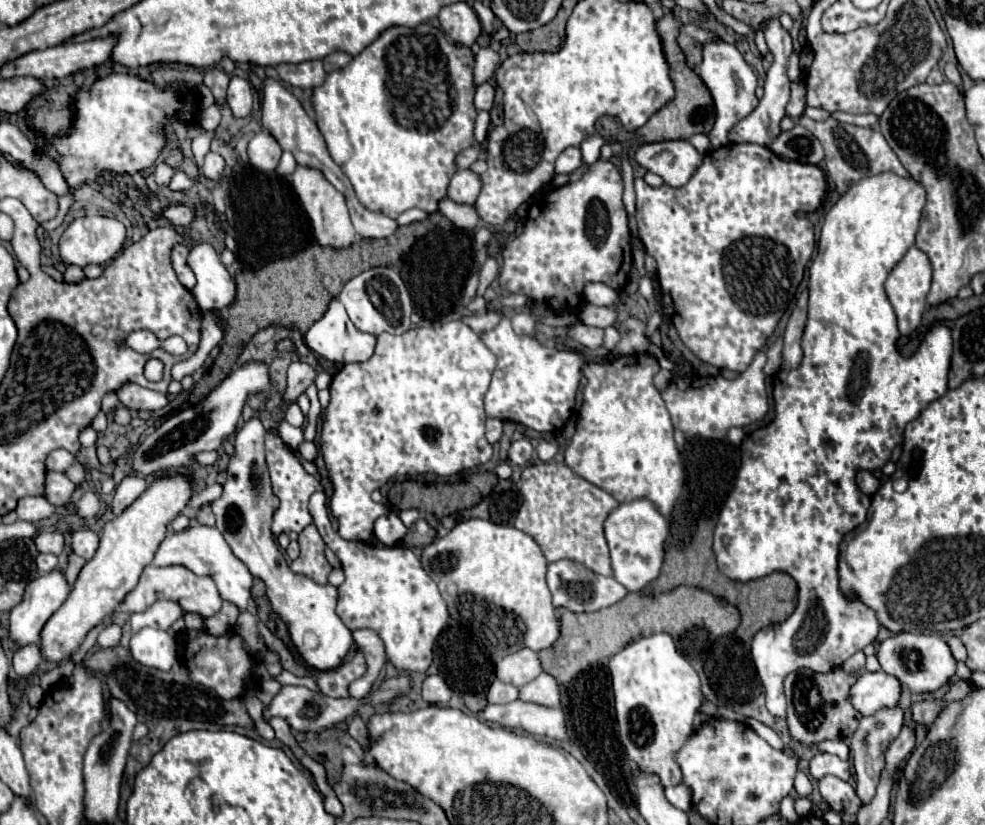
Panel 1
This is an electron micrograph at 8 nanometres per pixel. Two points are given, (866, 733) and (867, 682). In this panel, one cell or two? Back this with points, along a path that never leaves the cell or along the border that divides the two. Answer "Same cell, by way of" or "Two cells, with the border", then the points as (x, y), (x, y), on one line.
Two cells, with the border (863, 716), (874, 715), (874, 713), (877, 713), (882, 709), (895, 707), (898, 704)

